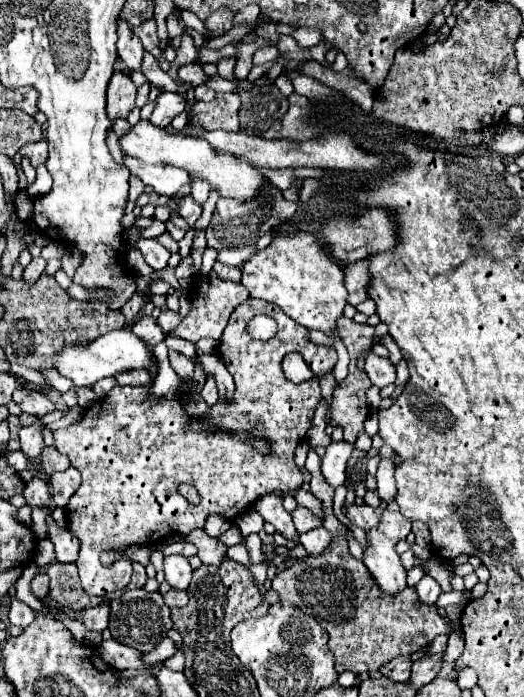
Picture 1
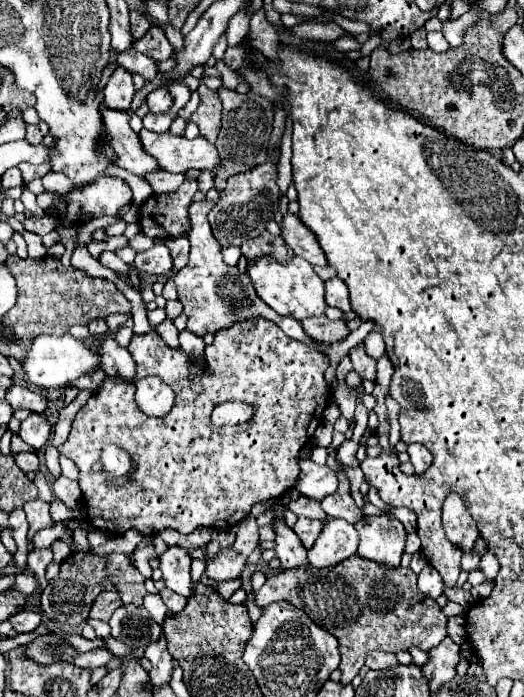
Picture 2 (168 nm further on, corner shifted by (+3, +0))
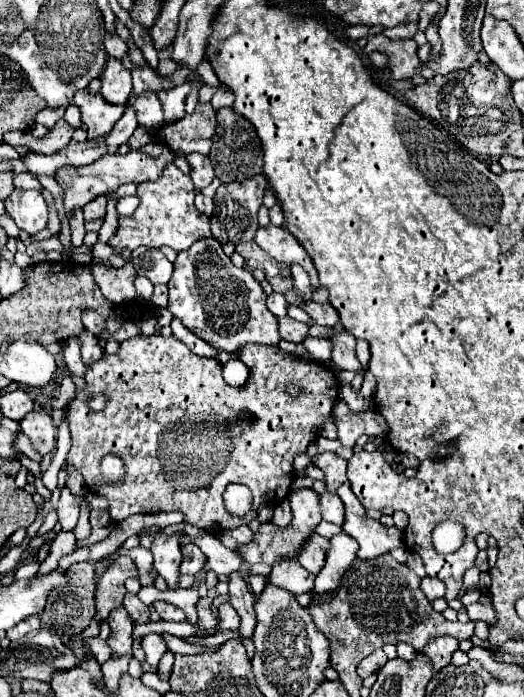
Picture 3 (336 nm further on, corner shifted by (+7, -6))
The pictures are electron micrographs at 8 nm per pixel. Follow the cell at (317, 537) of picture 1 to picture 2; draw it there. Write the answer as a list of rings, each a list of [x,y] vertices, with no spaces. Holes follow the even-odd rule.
[[[328,519],[316,545],[308,551],[310,565],[316,569],[334,567],[357,552],[358,533],[352,523],[344,519]]]

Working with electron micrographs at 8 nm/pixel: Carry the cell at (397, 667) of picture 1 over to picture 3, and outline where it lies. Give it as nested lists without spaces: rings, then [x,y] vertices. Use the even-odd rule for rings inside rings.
[[[380,649],[380,651],[374,651],[374,653],[370,653],[366,659],[362,659],[360,663],[358,663],[358,667],[356,667],[356,673],[364,679],[364,677],[368,677],[368,675],[372,675],[372,673],[376,673],[380,667],[384,667],[384,663],[388,661],[388,657],[384,655],[384,651]]]

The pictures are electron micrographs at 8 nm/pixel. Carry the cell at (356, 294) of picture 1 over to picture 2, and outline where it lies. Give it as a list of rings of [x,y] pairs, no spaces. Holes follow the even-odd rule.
[[[338,277],[328,281],[326,287],[326,295],[328,295],[328,305],[336,307],[340,311],[350,311],[350,301],[348,301],[348,287],[344,285],[344,281],[340,281]]]

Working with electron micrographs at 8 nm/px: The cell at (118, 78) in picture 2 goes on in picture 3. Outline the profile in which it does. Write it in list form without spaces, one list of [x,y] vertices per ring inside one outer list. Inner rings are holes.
[[[108,59],[106,69],[100,75],[102,79],[102,97],[114,105],[126,105],[132,93],[132,77],[130,71],[122,67],[118,59]]]

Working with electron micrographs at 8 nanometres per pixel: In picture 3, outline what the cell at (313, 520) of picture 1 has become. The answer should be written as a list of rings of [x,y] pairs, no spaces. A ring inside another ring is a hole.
[[[314,533],[312,539],[308,539],[308,543],[304,545],[304,551],[300,551],[300,559],[298,559],[300,565],[316,575],[324,565],[326,549],[328,549],[328,539]]]

